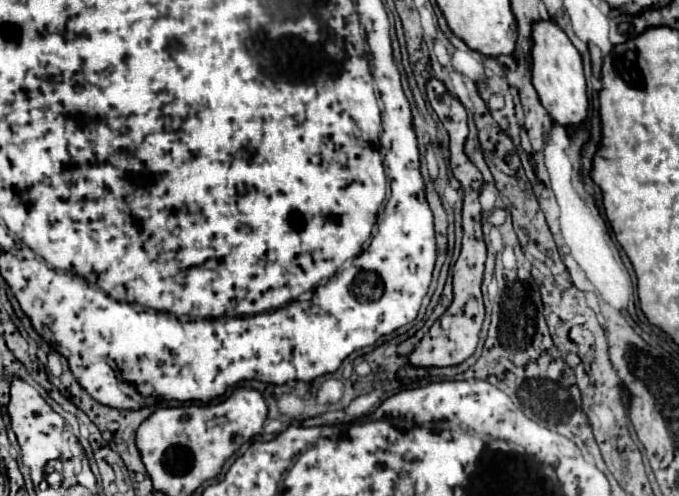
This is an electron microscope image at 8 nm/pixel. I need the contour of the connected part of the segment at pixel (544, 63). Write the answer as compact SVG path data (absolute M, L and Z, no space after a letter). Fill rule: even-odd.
M535 22L533 24L533 86L539 94L539 100L553 122L563 126L569 132L575 132L589 114L587 84L583 76L583 62L567 34L555 22Z

